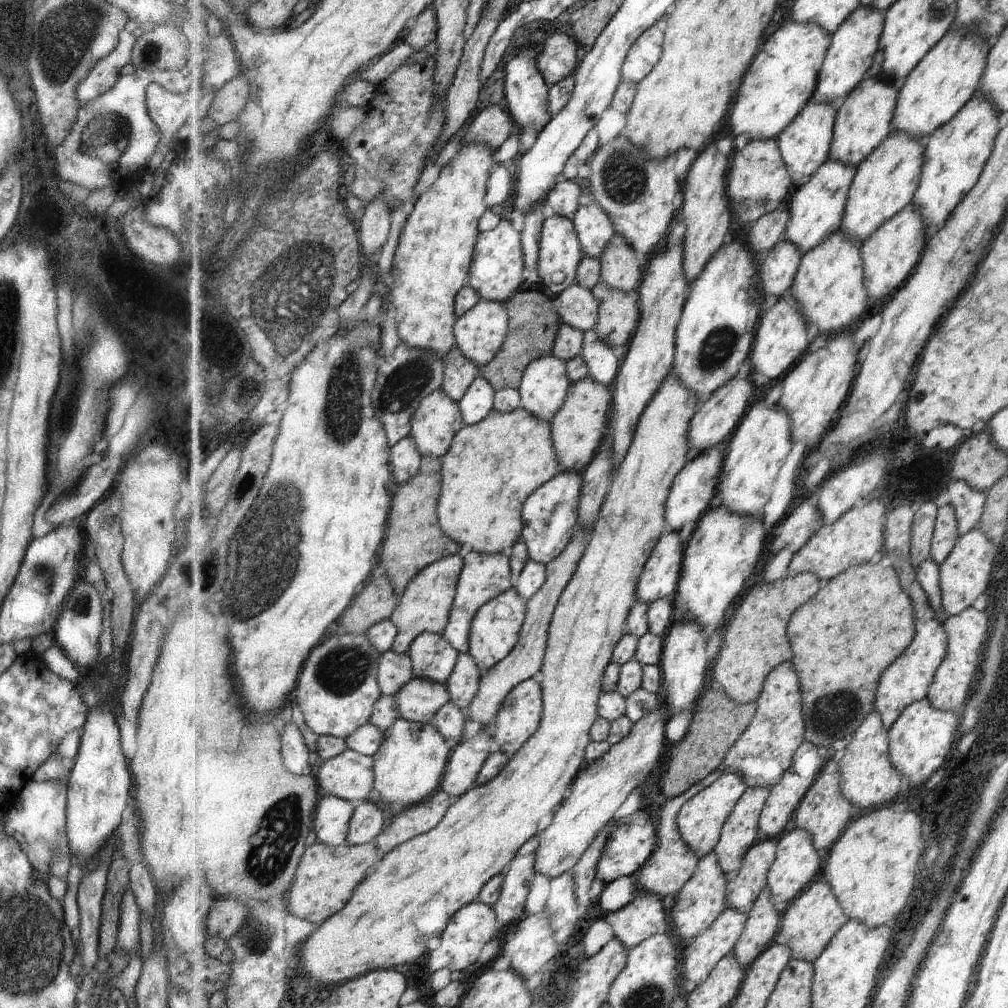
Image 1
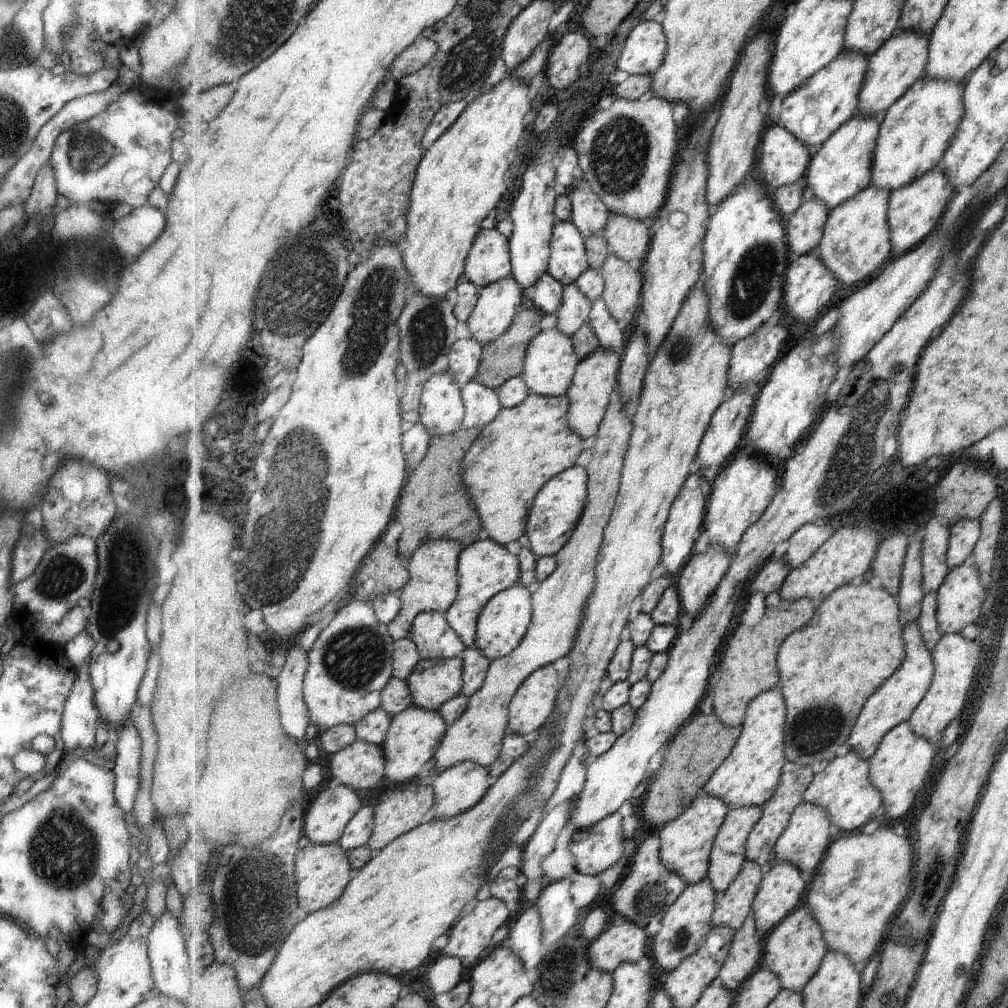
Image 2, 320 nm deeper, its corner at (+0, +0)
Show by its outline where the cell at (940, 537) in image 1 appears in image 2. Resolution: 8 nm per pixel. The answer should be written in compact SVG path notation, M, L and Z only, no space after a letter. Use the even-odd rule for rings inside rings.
M934 516L924 528L922 540L922 573L927 594L938 592L950 573L947 562L951 528L942 517Z

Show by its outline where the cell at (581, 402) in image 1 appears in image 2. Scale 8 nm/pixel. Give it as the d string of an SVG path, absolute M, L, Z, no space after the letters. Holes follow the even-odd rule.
M585 323L572 336L572 343L581 362L577 367L574 382L567 394L572 402L568 414L568 423L574 431L577 431L577 434L581 435L582 439L591 438L591 436L596 436L600 432L601 423L607 413L607 406L611 402L611 394L619 381L622 355L601 347L599 339L588 323Z

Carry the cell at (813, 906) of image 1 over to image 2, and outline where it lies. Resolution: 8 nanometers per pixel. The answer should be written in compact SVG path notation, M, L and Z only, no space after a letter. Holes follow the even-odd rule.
M806 905L797 907L789 917L772 930L764 949L762 967L777 974L783 989L799 994L802 994L809 981L819 972L824 956L829 952L820 922L817 922L812 910Z

